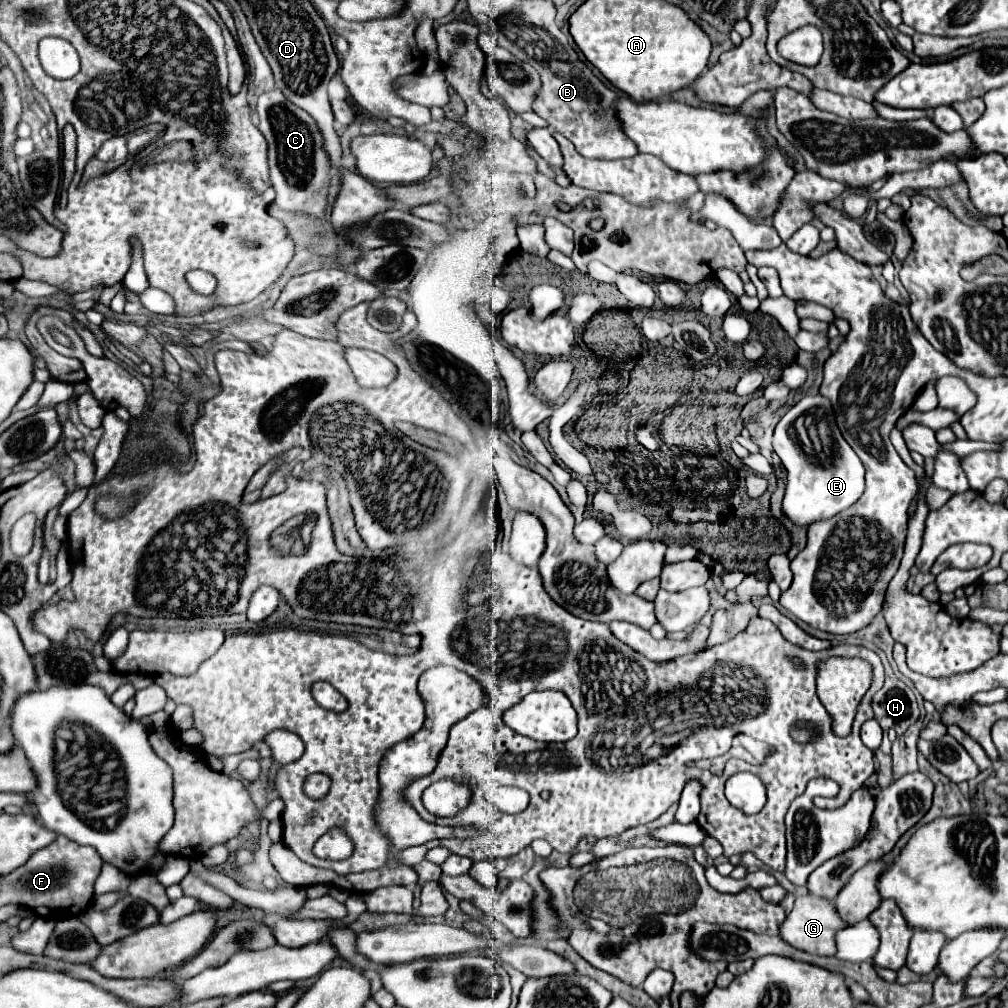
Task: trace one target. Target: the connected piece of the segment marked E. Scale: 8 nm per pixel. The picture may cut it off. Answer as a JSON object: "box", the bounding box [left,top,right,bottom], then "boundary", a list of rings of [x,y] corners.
{"box":[774,398,864,526],"boundary":[[[802,398],[790,412],[786,412],[786,416],[778,422],[778,426],[774,430],[774,452],[780,456],[786,472],[788,472],[788,484],[786,484],[786,494],[782,500],[782,512],[796,526],[810,526],[812,522],[828,520],[828,518],[848,510],[864,492],[864,464],[860,462],[858,454],[852,450],[852,446],[840,434],[832,414],[830,414],[830,428],[836,438],[836,456],[828,464],[822,464],[820,460],[810,460],[804,454],[800,442],[796,442],[790,436],[792,424],[796,422],[798,416],[806,414],[808,408],[814,406],[814,400],[815,398]]]}

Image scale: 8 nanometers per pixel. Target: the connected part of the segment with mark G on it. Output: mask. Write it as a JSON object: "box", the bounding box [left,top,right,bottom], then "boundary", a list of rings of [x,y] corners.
{"box":[780,896,846,956],"boundary":[[[800,896],[794,902],[794,910],[786,916],[786,920],[782,922],[780,928],[780,938],[784,942],[788,942],[790,946],[810,952],[810,954],[818,954],[818,956],[834,956],[836,954],[836,942],[834,942],[834,934],[838,930],[846,928],[846,924],[838,918],[836,908],[832,902],[818,898],[818,896]]]}

